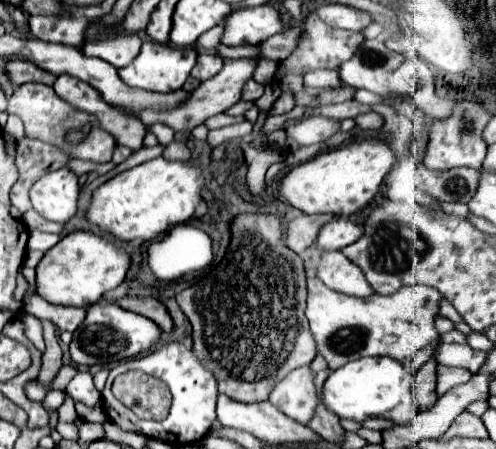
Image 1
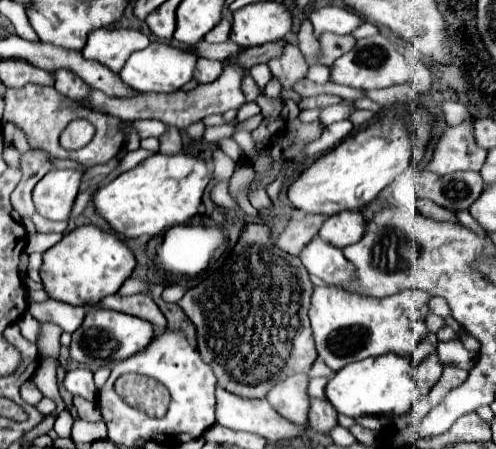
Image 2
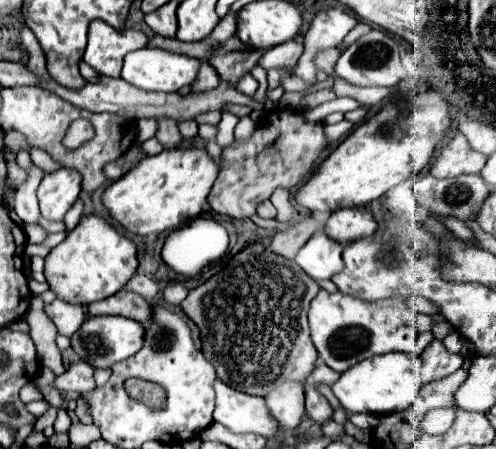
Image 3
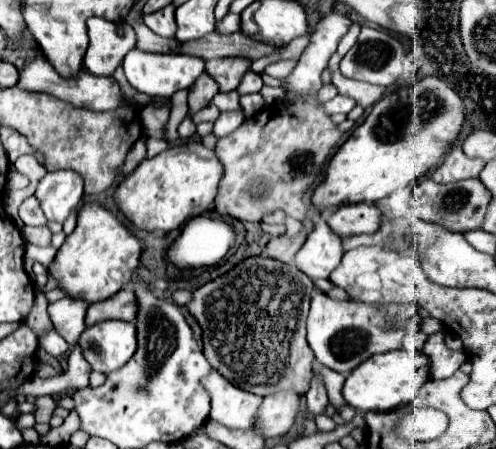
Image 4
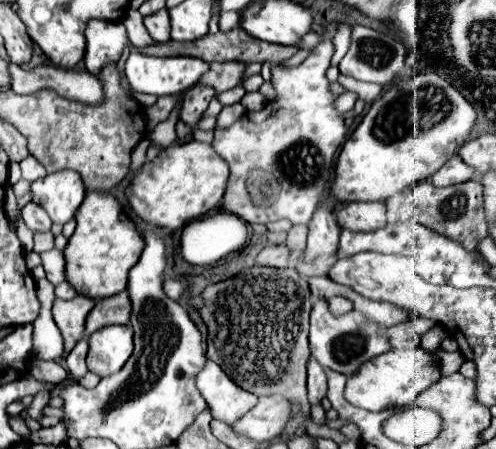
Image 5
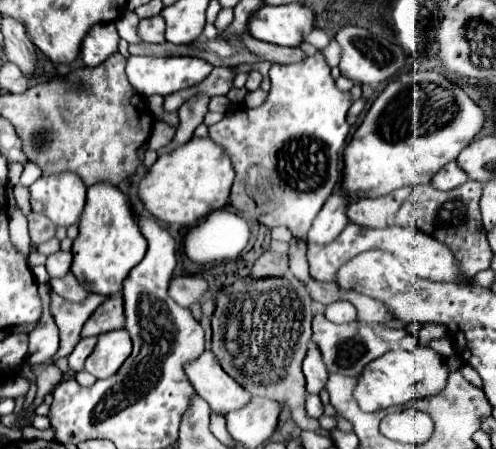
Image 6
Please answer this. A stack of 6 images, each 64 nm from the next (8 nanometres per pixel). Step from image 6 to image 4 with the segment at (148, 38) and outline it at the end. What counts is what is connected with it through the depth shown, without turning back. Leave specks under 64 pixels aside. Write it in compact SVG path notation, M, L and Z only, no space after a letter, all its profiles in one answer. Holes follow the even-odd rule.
M166 6L160 12L154 14L146 14L144 16L144 24L158 36L164 38L172 38L176 32L176 22L174 22L174 6Z

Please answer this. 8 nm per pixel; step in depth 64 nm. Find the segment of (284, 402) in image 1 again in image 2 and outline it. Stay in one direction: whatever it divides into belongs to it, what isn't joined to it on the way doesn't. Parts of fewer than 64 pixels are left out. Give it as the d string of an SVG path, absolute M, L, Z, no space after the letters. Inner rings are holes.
M294 374L284 382L276 384L268 394L266 400L274 406L274 410L292 424L306 424L308 422L308 378L306 374Z

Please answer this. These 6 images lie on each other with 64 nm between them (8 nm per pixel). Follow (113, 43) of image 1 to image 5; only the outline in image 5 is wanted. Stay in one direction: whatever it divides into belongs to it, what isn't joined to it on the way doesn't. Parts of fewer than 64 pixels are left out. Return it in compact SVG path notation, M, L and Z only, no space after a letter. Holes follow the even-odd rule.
M90 20L86 28L86 54L84 64L86 70L96 74L102 64L116 62L122 56L122 48L128 38L124 36L124 26L120 22L106 20Z

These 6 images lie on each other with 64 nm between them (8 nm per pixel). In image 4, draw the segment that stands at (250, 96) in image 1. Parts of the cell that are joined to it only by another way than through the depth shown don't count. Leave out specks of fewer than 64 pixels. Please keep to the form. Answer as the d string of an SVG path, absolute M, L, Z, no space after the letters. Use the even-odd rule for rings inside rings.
M246 72L246 76L242 78L240 86L238 86L238 92L240 94L252 94L252 92L260 92L262 88L262 78L260 74L254 74L254 72Z

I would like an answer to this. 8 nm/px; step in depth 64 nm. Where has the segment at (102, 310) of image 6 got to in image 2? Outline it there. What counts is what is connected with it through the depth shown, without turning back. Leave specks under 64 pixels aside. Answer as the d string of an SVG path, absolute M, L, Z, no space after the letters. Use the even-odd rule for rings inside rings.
M112 294L112 296L106 296L98 304L98 308L106 308L106 310L116 310L116 312L124 312L124 314L130 314L130 316L138 316L142 320L148 320L154 328L164 328L164 320L166 320L148 294L132 294L132 296Z

